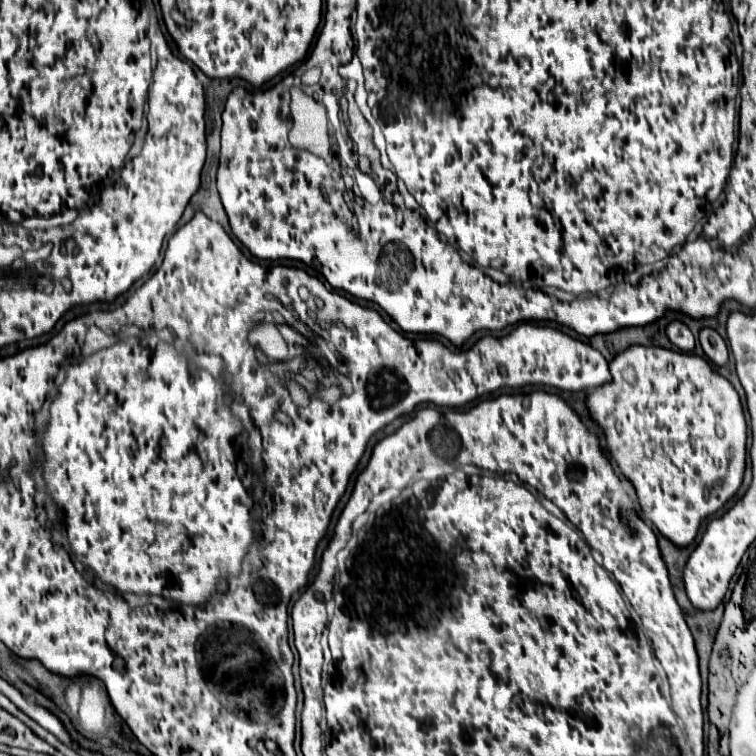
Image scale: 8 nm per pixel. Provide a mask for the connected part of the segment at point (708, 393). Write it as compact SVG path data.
M630 345L610 363L612 381L586 395L592 421L604 431L612 459L632 483L646 519L676 547L688 547L704 517L714 515L736 495L746 469L746 417L734 385L706 359L664 347Z

